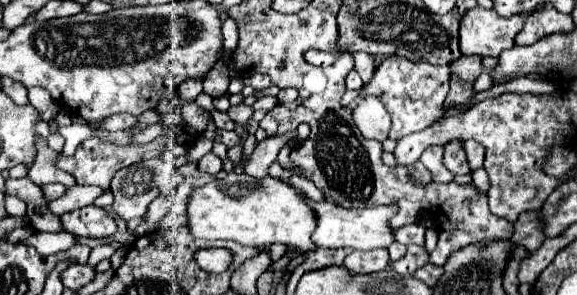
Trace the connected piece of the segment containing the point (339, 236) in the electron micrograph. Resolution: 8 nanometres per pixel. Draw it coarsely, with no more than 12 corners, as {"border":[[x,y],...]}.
{"border":[[308,204],[316,246],[374,250],[394,242],[394,204]]}

